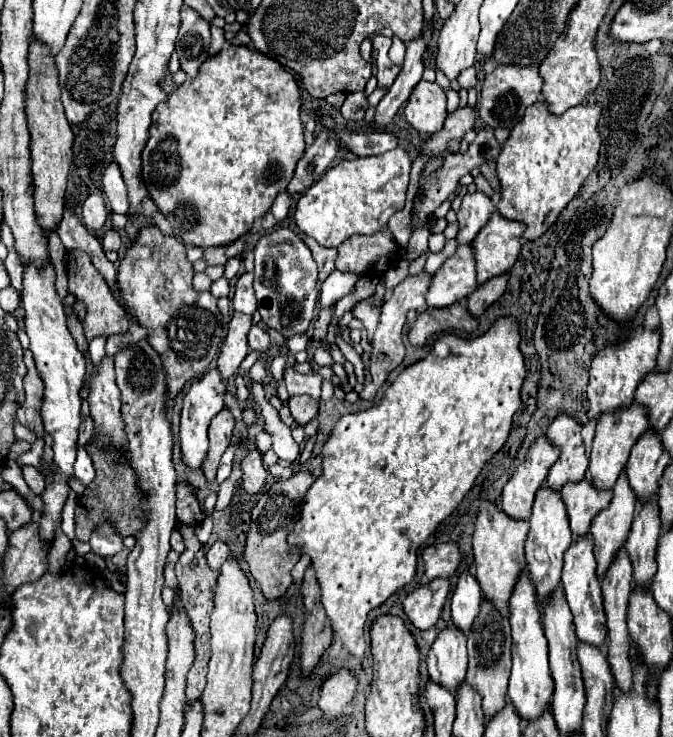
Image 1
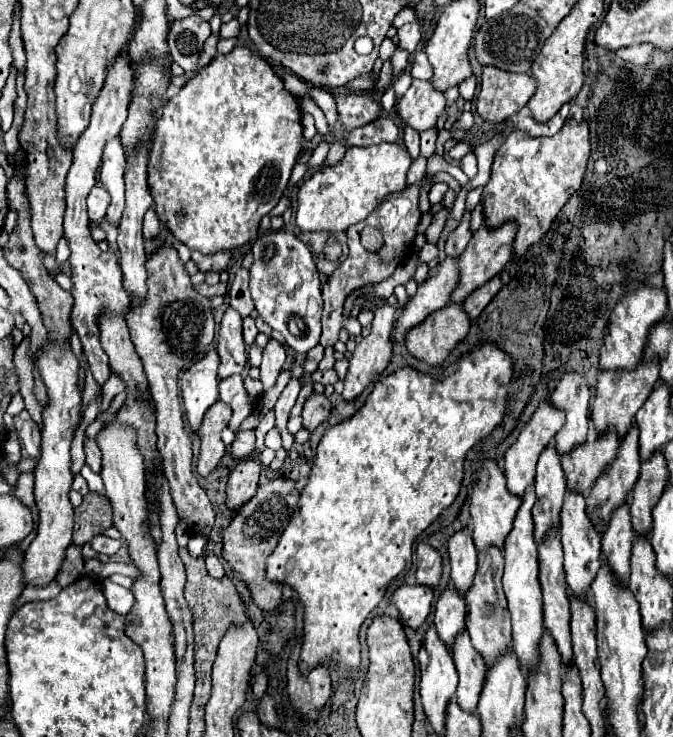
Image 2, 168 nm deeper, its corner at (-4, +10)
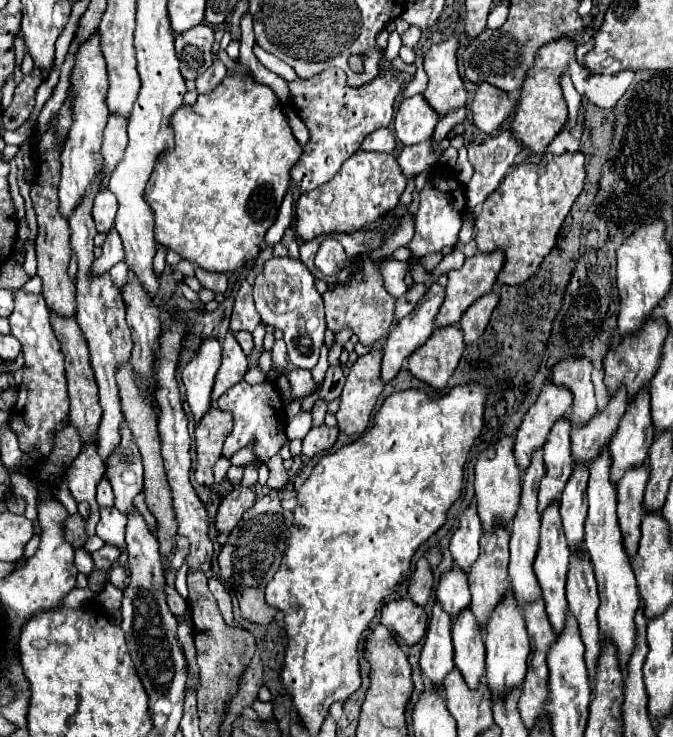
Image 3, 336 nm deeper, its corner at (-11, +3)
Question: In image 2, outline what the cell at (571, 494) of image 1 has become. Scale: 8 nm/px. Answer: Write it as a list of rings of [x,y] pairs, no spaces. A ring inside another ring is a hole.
[[[607,430],[605,434],[597,436],[595,442],[585,442],[573,448],[569,456],[561,456],[561,466],[567,476],[569,490],[587,494],[593,488],[599,474],[613,462],[617,448],[617,430]]]

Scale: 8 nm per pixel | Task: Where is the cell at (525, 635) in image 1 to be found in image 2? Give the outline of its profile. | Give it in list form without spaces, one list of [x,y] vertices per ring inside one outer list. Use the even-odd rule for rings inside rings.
[[[529,486],[525,496],[521,498],[521,508],[517,510],[513,528],[505,538],[505,572],[503,572],[503,592],[509,602],[511,624],[513,624],[513,652],[519,656],[521,668],[527,672],[537,664],[539,656],[539,640],[543,634],[543,602],[541,602],[541,586],[539,586],[539,564],[537,564],[537,544],[533,540],[533,518],[531,508],[535,504],[535,490]]]

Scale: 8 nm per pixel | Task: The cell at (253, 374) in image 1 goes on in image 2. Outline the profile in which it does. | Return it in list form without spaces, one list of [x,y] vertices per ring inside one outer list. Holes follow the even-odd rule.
[[[269,340],[269,344],[265,346],[263,350],[263,362],[259,366],[261,370],[261,376],[259,380],[263,382],[263,390],[269,392],[277,380],[277,376],[281,374],[283,370],[283,364],[285,364],[285,346],[279,342],[279,340]]]

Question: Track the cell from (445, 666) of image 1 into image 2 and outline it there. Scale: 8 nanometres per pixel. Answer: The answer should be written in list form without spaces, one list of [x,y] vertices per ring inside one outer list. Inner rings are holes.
[[[447,586],[435,604],[435,626],[439,638],[453,646],[457,634],[465,630],[465,598],[453,586]]]

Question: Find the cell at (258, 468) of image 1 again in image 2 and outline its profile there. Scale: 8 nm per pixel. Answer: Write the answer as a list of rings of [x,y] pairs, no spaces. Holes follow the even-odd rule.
[[[253,458],[241,460],[229,474],[227,480],[227,490],[225,490],[225,504],[229,510],[239,510],[249,498],[255,496],[257,492],[257,482],[259,482],[259,472],[261,464]]]

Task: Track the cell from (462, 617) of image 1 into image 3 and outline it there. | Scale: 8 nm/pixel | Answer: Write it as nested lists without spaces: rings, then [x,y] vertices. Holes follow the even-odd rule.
[[[468,507],[460,517],[460,527],[454,531],[450,539],[450,553],[454,557],[454,565],[464,573],[470,573],[472,565],[478,559],[478,541],[482,535],[482,525],[474,507]]]

